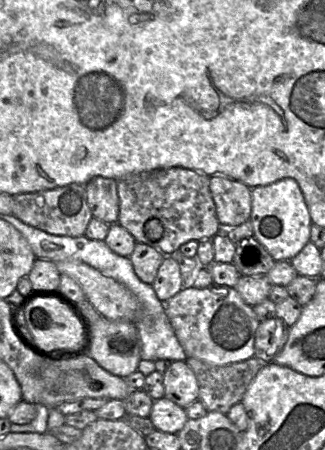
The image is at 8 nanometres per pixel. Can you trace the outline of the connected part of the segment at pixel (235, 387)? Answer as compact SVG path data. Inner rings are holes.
M255 356L224 366L213 366L195 358L187 358L186 363L198 381L198 400L207 411L223 414L242 401L250 383L266 364Z

